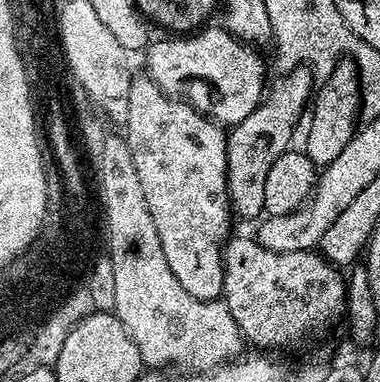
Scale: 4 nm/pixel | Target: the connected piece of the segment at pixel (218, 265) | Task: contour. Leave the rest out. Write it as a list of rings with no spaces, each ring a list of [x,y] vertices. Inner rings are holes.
[[[148,77],[134,78],[130,82],[127,138],[131,161],[135,161],[135,173],[139,177],[139,185],[143,185],[143,197],[147,201],[151,221],[155,221],[155,229],[163,245],[163,257],[167,257],[171,273],[175,273],[179,285],[183,285],[183,289],[187,289],[191,297],[220,300],[225,289],[223,248],[231,235],[227,177],[228,138],[226,132],[208,115],[188,102],[180,103],[181,101],[180,98],[170,97]]]

